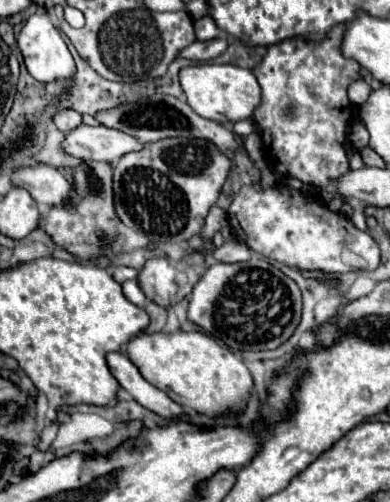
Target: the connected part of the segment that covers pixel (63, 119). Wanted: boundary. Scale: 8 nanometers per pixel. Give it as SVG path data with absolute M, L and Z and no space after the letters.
M66 109L66 111L56 111L52 119L54 119L54 125L56 125L60 131L68 133L70 129L74 129L74 127L80 125L82 115L76 113L76 111L72 111L72 109Z

